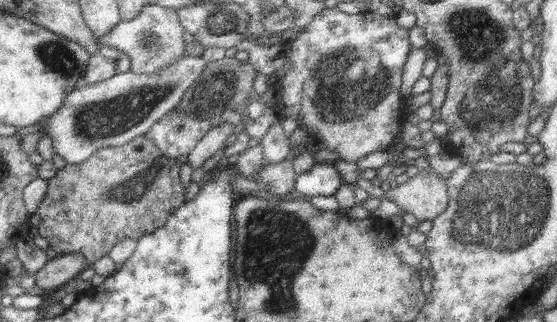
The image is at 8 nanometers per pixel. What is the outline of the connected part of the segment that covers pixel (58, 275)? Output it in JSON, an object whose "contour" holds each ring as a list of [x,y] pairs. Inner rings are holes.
{"contour":[[[81,253],[58,255],[47,261],[47,265],[35,275],[41,289],[63,287],[69,280],[79,279],[79,275],[90,265]]]}

